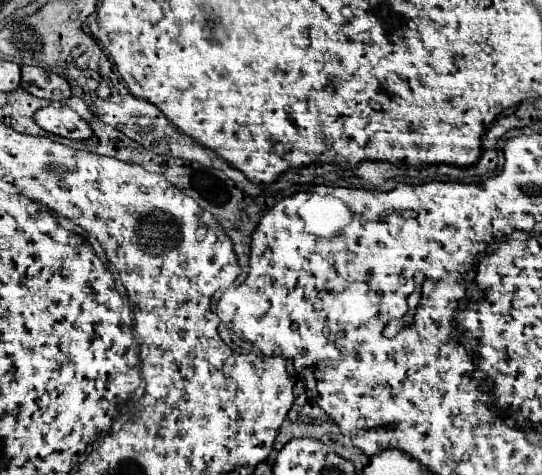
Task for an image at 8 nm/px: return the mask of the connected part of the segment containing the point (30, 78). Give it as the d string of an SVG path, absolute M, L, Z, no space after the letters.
M22 66L22 88L36 98L48 100L70 98L70 84L62 76L38 66Z

